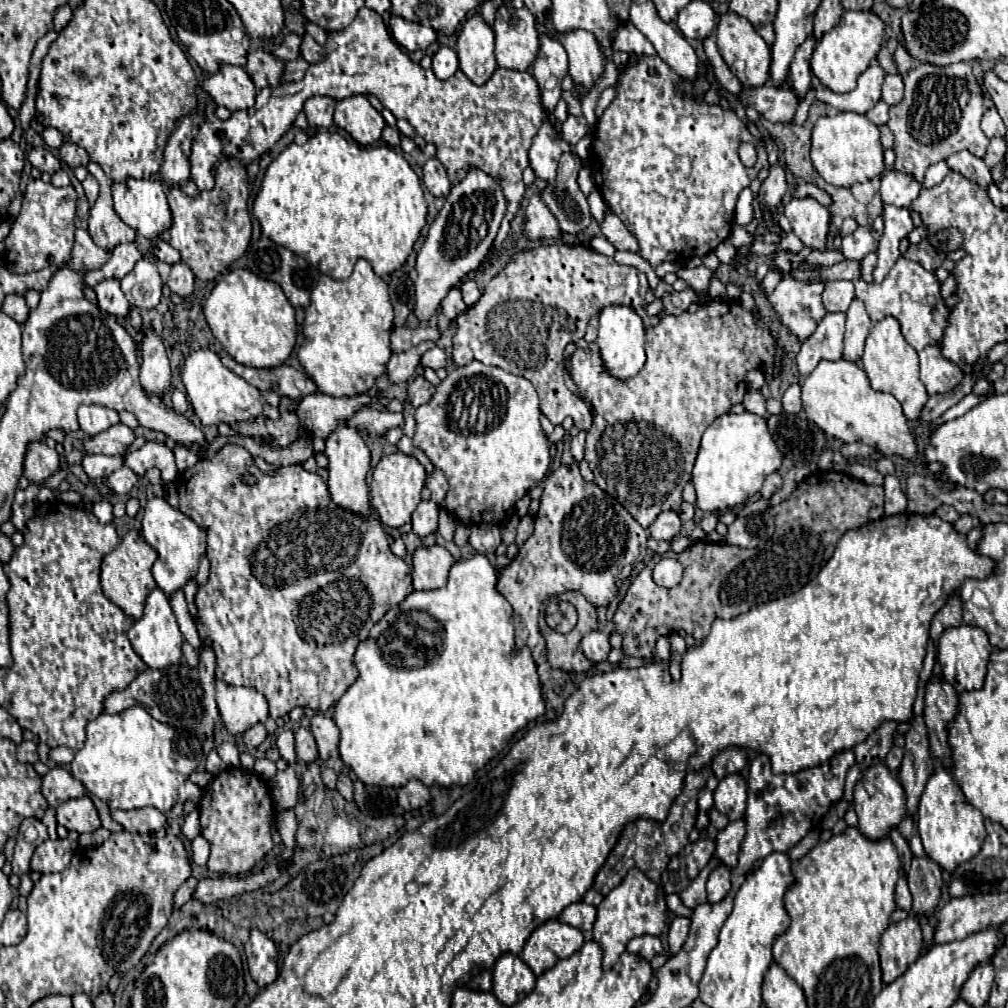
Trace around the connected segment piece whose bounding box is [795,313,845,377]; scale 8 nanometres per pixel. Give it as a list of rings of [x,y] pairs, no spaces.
[[[827,313],[817,331],[801,343],[801,349],[795,357],[799,373],[805,377],[821,359],[835,361],[843,357],[843,333],[845,313]]]

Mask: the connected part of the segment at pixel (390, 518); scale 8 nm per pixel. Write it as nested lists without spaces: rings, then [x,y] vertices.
[[[393,453],[393,455],[385,455],[371,477],[371,505],[379,515],[379,521],[387,527],[401,527],[407,521],[411,521],[413,511],[417,509],[419,501],[421,501],[421,489],[425,485],[425,469],[423,465],[409,455],[403,453]]]

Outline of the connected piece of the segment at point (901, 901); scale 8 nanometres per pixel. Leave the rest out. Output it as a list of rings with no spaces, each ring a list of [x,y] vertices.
[[[901,875],[901,879],[897,881],[897,891],[895,891],[895,901],[899,909],[905,909],[907,913],[911,913],[911,893],[907,887],[907,879],[905,875]]]

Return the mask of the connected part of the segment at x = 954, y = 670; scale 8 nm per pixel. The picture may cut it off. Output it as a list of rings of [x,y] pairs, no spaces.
[[[961,625],[961,627],[945,629],[945,633],[943,633],[941,639],[939,639],[937,659],[939,659],[939,663],[941,663],[943,679],[945,679],[949,685],[953,685],[957,693],[975,691],[975,689],[981,689],[981,687],[983,687],[989,657],[991,657],[991,645],[989,645],[989,641],[987,641],[987,635],[985,635],[983,629],[979,629],[979,627]]]

